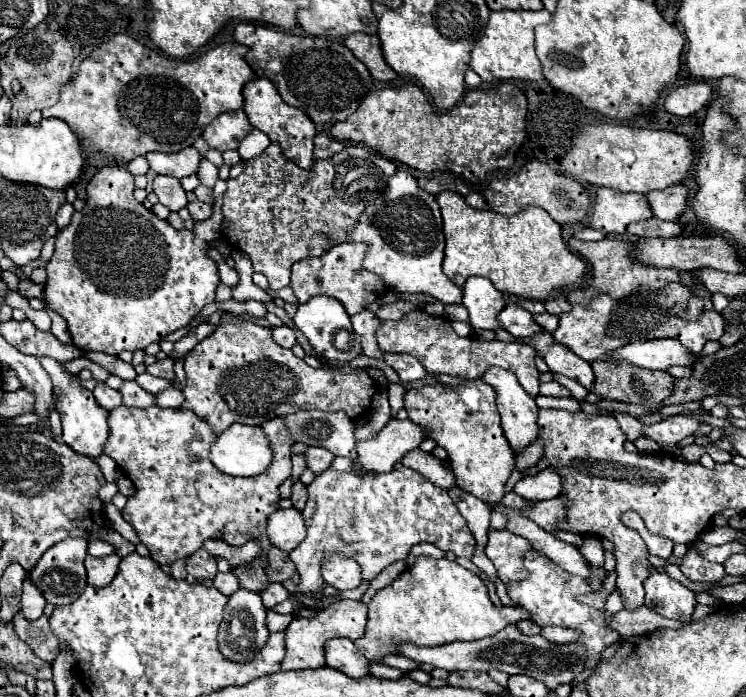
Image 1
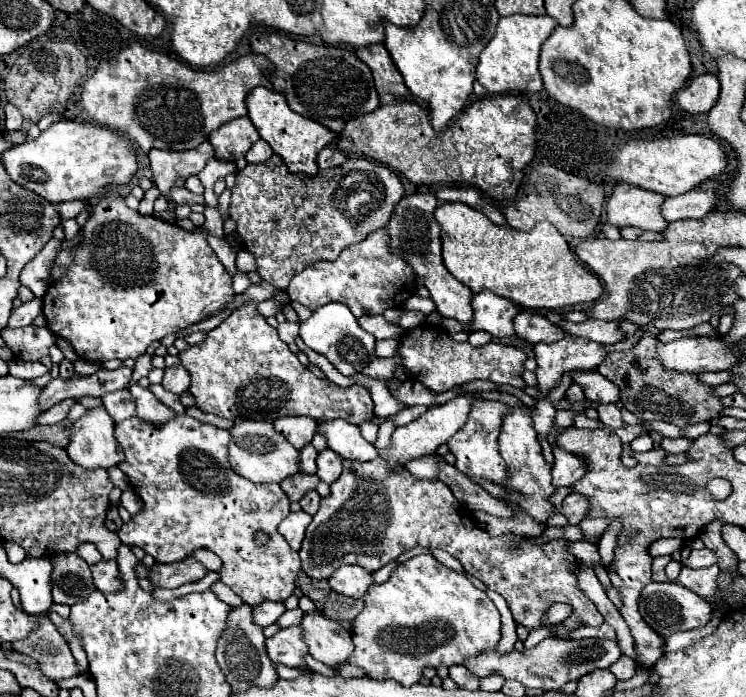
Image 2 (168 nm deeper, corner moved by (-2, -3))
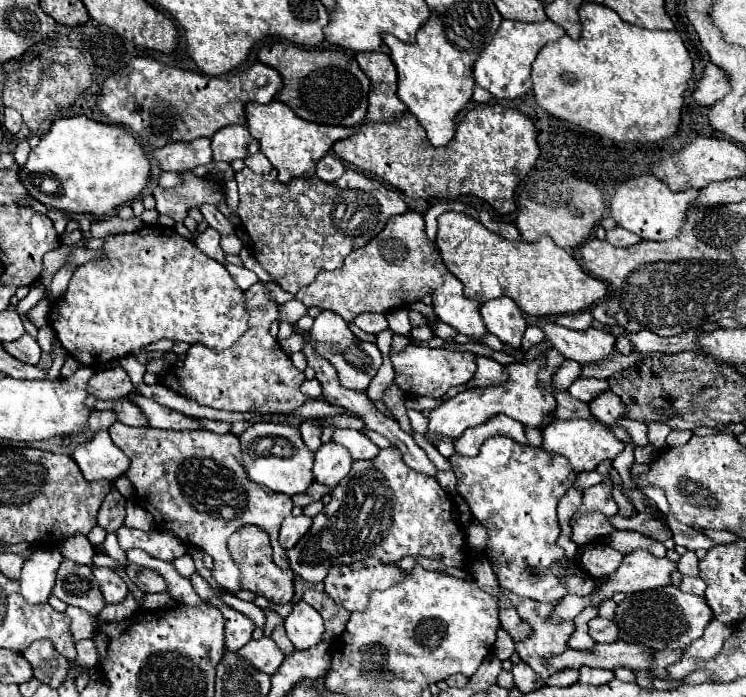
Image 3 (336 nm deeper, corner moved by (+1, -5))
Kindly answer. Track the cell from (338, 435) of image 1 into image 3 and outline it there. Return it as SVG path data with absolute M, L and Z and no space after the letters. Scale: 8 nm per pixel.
M335 427L333 429L333 443L345 447L353 459L373 459L379 453L379 447L355 429Z

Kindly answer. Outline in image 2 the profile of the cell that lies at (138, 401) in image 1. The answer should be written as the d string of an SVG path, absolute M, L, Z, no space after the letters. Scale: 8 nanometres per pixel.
M130 385L130 393L134 397L138 417L152 423L152 425L162 425L174 417L174 411L166 407L162 401L158 401L150 389L142 389L140 385Z

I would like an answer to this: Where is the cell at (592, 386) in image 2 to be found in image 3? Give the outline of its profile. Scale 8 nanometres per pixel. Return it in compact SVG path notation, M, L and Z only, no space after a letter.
M609 389L603 391L601 395L597 395L589 403L589 407L591 407L591 413L597 417L597 421L601 421L605 425L615 425L615 419L619 419L625 413L621 399Z

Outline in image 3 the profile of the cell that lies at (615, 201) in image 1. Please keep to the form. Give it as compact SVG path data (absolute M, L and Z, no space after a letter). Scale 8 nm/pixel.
M639 175L633 177L625 183L621 183L611 197L611 217L617 221L619 227L633 231L641 239L651 239L651 241L669 241L679 233L679 227L683 225L685 213L689 203L695 199L697 191L671 191L663 181L655 179L653 175Z

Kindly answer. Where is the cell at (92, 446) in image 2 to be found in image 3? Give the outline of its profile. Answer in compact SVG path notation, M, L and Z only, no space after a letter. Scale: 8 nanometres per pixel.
M107 429L95 431L89 441L77 445L71 457L75 459L87 481L115 481L129 467L129 457L111 441Z

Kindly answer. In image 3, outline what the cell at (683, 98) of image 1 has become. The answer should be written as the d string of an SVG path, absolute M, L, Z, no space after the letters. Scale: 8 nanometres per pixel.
M709 63L703 71L701 81L697 83L695 91L693 91L693 101L701 107L711 107L715 101L719 101L721 97L725 97L729 91L727 87L727 75L723 75L723 71L719 71L713 63Z

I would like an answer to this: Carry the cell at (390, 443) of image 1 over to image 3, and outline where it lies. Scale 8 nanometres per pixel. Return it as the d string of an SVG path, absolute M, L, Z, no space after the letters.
M543 349L533 361L507 365L505 369L509 373L509 383L457 393L455 397L447 399L441 407L433 409L429 413L429 425L427 425L427 433L425 433L427 441L431 445L435 445L441 437L457 439L465 429L481 425L481 423L485 423L487 419L491 419L493 415L499 415L499 413L509 415L511 419L517 419L523 425L539 427L543 423L545 415L555 409L555 397L553 397L553 393L547 391L545 385L539 385L539 375L537 375L541 369L547 367L547 351L549 349Z

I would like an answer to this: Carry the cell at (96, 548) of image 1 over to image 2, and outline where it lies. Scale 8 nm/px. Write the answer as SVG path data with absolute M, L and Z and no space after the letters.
M82 543L82 545L78 545L76 555L80 555L88 565L94 565L94 563L98 563L98 561L102 559L102 555L98 553L98 549L96 549L92 543Z

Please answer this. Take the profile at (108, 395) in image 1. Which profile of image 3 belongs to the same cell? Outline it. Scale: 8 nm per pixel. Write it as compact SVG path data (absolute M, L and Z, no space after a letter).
M117 399L117 401L113 401L113 413L117 415L117 421L121 421L121 423L125 423L125 425L135 425L135 427L147 425L147 419L145 419L145 415L139 411L139 407L133 405L133 403L127 401L127 399Z

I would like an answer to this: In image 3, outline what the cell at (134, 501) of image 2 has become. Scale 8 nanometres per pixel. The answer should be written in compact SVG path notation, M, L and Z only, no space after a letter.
M129 501L129 503L127 503L125 525L127 525L127 527L133 527L133 529L149 531L149 529L153 529L153 517L151 517L143 507L139 507L137 503Z

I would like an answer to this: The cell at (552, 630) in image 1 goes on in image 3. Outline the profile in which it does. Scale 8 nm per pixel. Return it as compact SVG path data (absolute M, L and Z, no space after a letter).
M595 617L589 623L589 635L595 643L613 643L619 639L619 629L613 621L603 619L603 617Z

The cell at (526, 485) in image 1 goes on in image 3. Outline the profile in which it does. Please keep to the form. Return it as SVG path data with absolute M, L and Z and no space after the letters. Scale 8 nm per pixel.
M555 419L555 421L551 421L543 429L541 447L549 453L563 455L569 461L575 475L579 475L583 471L593 471L601 461L615 459L615 455L623 451L623 443L619 439L615 439L615 435L595 419L565 419L565 421Z

